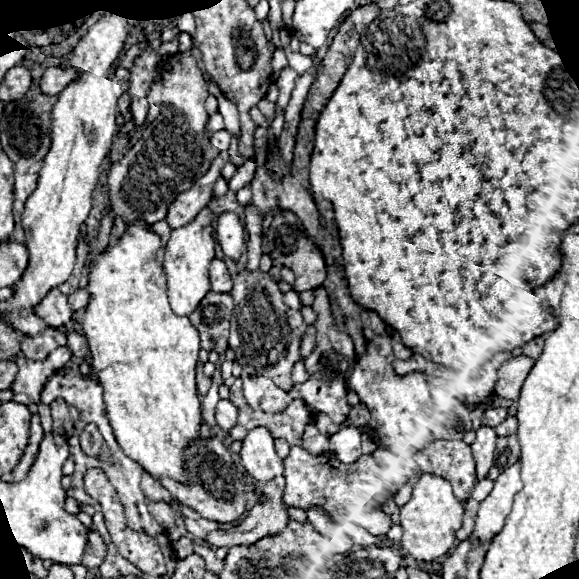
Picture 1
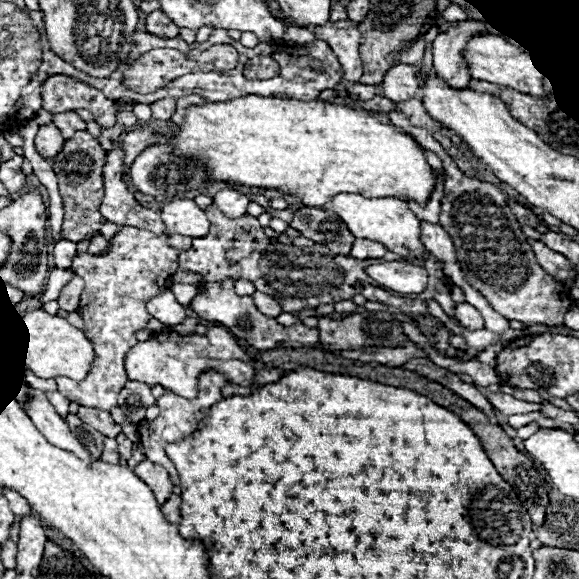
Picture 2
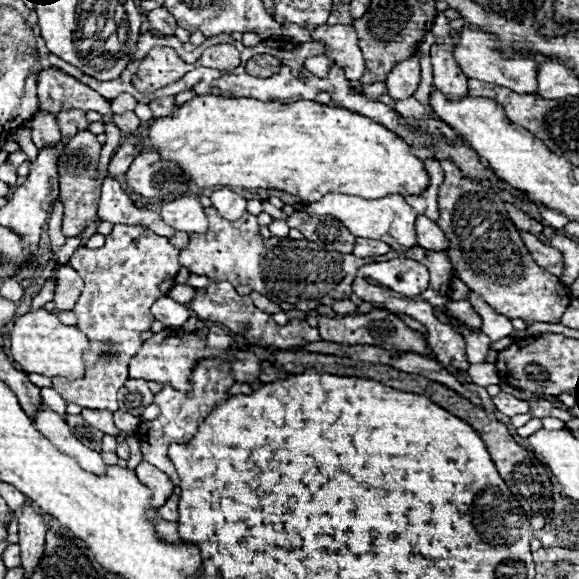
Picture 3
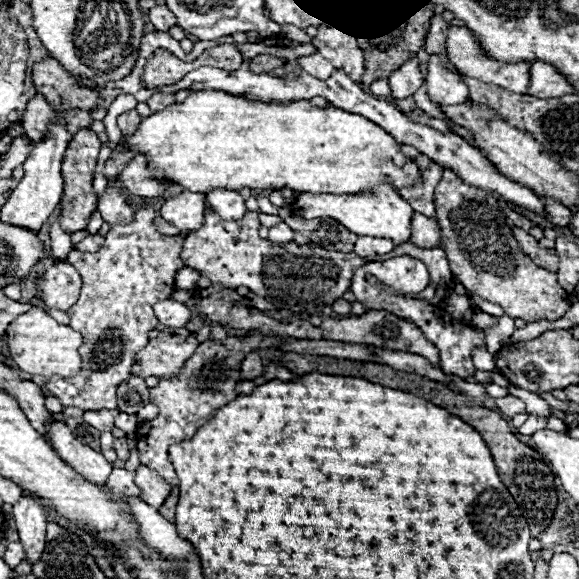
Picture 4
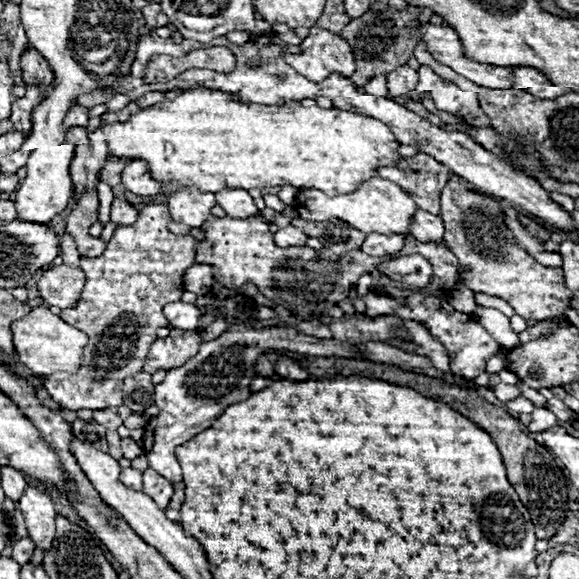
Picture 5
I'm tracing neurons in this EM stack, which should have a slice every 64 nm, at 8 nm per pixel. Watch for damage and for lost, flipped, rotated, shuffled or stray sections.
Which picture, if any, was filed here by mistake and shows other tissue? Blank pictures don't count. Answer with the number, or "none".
none

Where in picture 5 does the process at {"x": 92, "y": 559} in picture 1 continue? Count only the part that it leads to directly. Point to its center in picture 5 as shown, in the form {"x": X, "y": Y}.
{"x": 155, "y": 18}

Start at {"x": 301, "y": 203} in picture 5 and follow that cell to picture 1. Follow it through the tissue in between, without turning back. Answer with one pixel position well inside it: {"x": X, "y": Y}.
{"x": 190, "y": 248}

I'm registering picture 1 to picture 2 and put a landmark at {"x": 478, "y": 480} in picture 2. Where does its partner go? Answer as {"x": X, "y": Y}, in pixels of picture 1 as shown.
{"x": 368, "y": 75}

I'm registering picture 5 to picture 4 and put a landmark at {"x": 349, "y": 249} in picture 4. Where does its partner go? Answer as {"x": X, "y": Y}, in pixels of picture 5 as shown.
{"x": 357, "y": 248}

